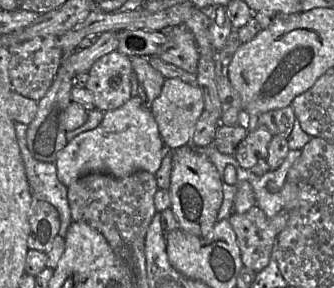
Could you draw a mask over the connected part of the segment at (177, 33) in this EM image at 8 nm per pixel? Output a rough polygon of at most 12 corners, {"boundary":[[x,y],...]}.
{"boundary":[[185,25],[166,33],[173,45],[158,57],[197,74],[200,54]]}

